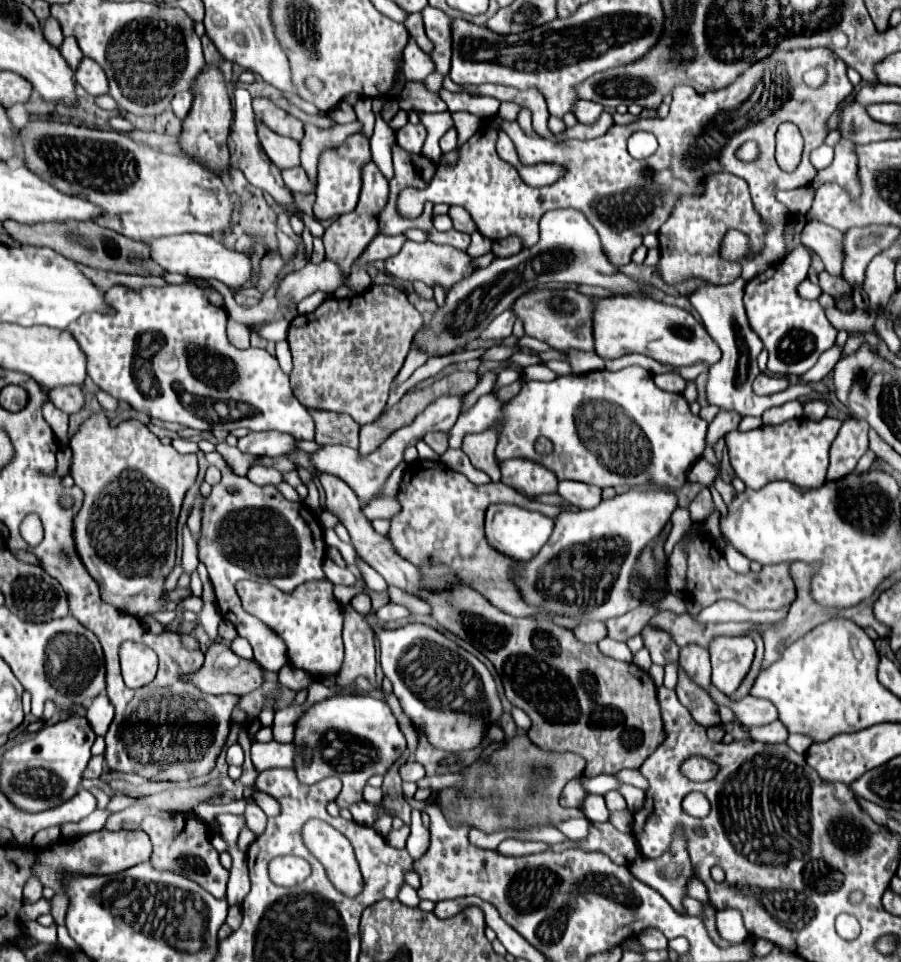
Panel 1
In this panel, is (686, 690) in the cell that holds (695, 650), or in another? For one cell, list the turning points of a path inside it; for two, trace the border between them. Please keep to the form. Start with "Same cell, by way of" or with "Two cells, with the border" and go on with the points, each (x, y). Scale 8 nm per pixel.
Two cells, with the border (679, 664), (702, 689), (707, 691)

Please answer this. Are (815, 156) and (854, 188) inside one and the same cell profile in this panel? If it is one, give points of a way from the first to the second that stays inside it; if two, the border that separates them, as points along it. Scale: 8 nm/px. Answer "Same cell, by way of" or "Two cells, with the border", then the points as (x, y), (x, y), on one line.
Two cells, with the border (817, 171), (822, 171), (822, 169), (826, 169), (826, 167), (829, 167), (832, 164), (833, 156), (835, 156), (835, 148)

